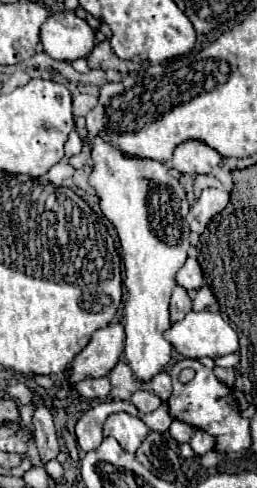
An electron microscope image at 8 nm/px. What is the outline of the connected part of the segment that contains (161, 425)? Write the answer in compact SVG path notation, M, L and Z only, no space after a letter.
M163 404L161 408L157 408L151 414L141 414L141 420L149 426L149 430L159 432L159 434L165 434L173 422L173 418L169 416L169 410L167 410L167 404Z

